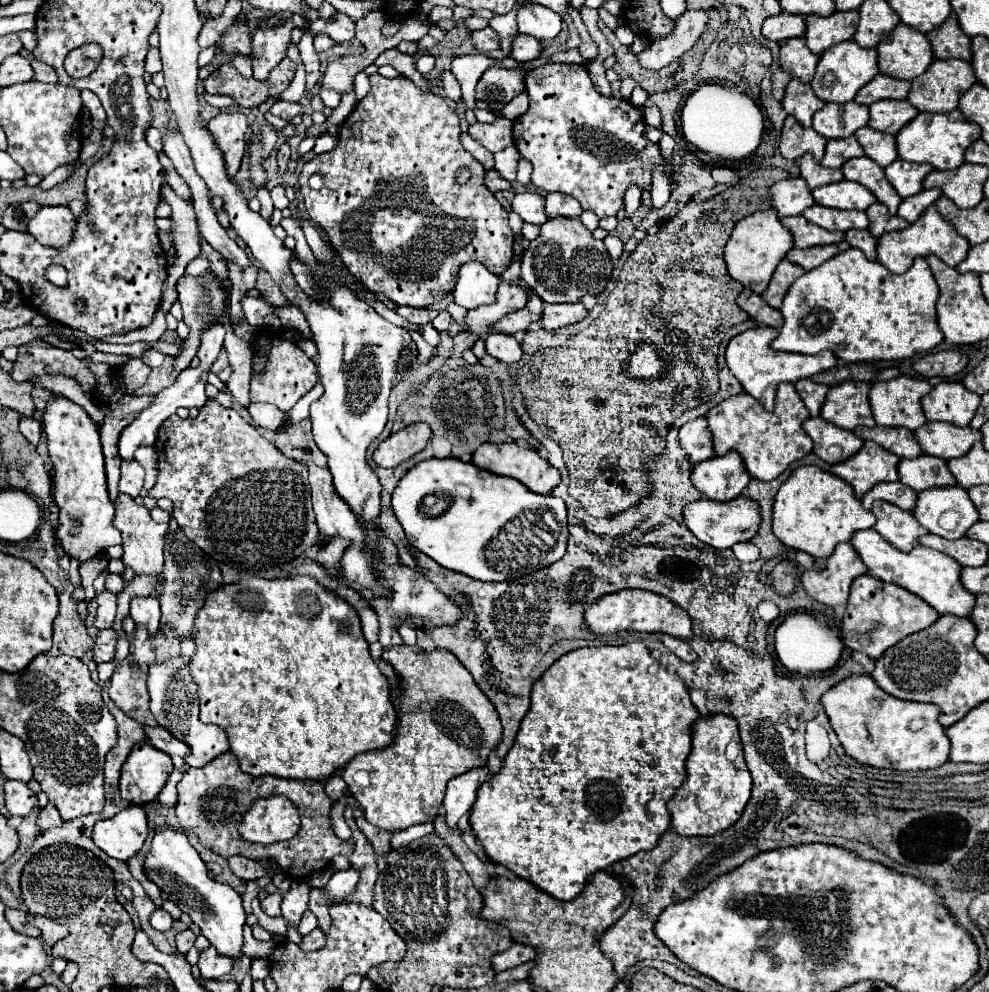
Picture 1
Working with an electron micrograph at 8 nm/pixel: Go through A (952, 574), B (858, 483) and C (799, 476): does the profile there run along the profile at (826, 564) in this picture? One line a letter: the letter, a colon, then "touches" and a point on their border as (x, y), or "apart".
A: touches (859, 556)
B: apart
C: touches (832, 551)

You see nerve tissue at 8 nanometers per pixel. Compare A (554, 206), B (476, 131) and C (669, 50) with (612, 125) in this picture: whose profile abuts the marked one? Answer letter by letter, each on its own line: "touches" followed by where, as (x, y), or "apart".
A: touches (571, 195)
B: touches (512, 133)
C: apart

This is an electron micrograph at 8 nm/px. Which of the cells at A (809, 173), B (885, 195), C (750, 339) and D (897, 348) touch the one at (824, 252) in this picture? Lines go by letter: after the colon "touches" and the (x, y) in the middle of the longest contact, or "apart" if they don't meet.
A: apart
B: apart
C: apart
D: touches (824, 261)

